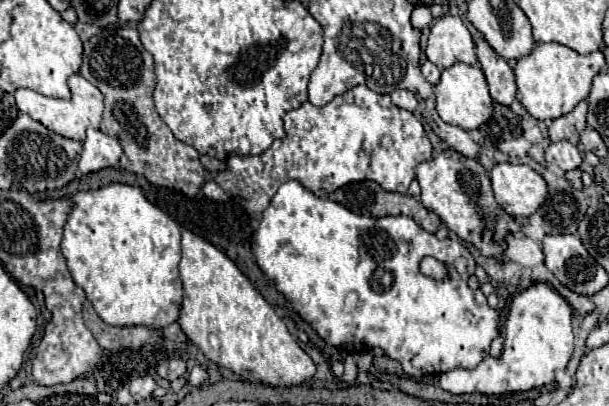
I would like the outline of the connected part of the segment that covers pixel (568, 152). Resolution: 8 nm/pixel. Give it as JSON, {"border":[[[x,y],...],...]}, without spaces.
{"border":[[[558,141],[558,143],[550,143],[550,147],[546,149],[546,161],[564,171],[572,171],[580,167],[582,155],[570,141]]]}

